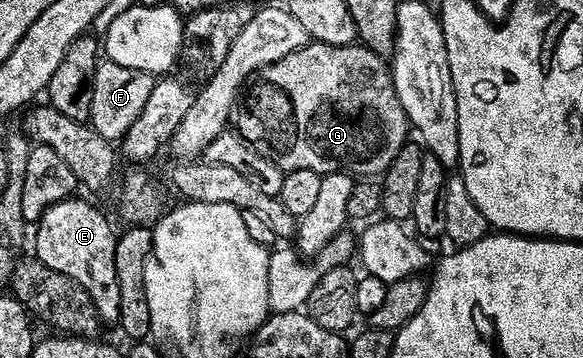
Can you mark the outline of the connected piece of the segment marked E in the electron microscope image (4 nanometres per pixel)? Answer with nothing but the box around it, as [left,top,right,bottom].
[35,199,120,325]

